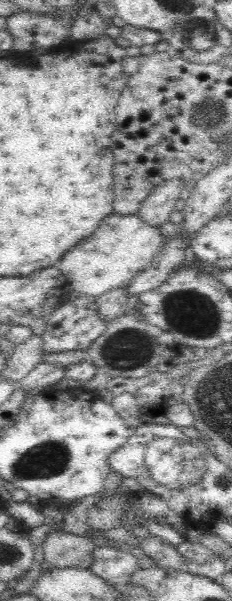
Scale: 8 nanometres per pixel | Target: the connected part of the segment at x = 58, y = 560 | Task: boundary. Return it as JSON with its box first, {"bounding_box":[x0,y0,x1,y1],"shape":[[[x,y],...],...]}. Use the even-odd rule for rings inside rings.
{"bounding_box":[40,529,101,568],"shape":[[[53,529],[42,540],[40,560],[55,568],[84,568],[91,564],[90,552],[101,545],[96,539]]]}

